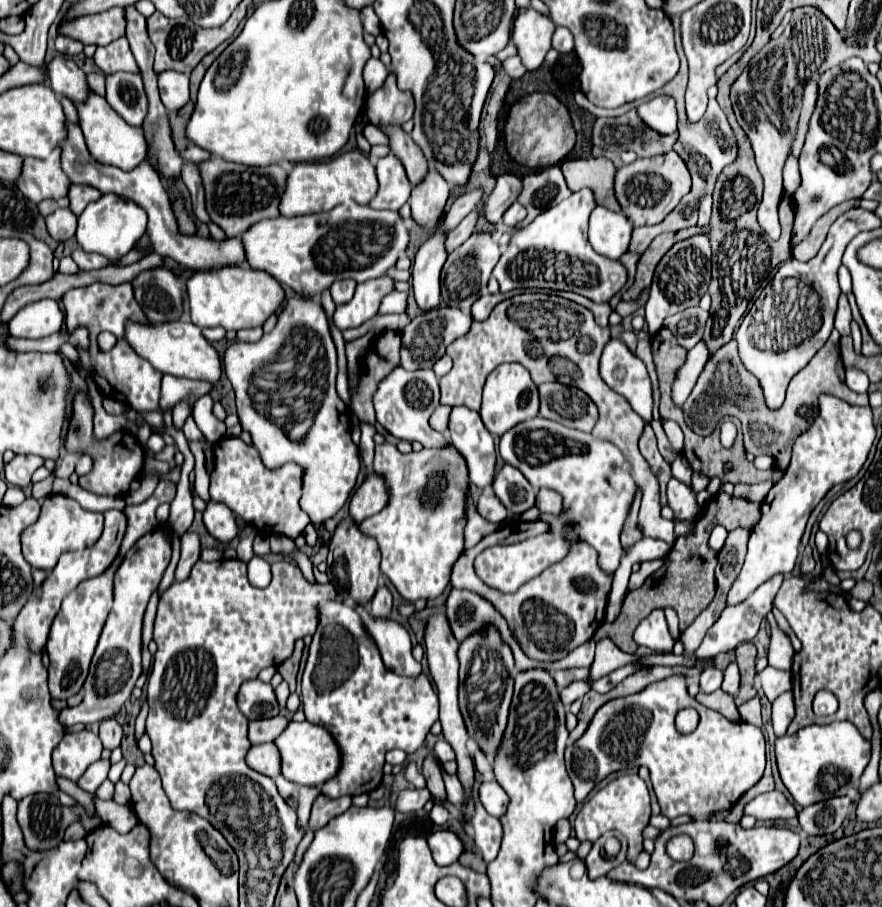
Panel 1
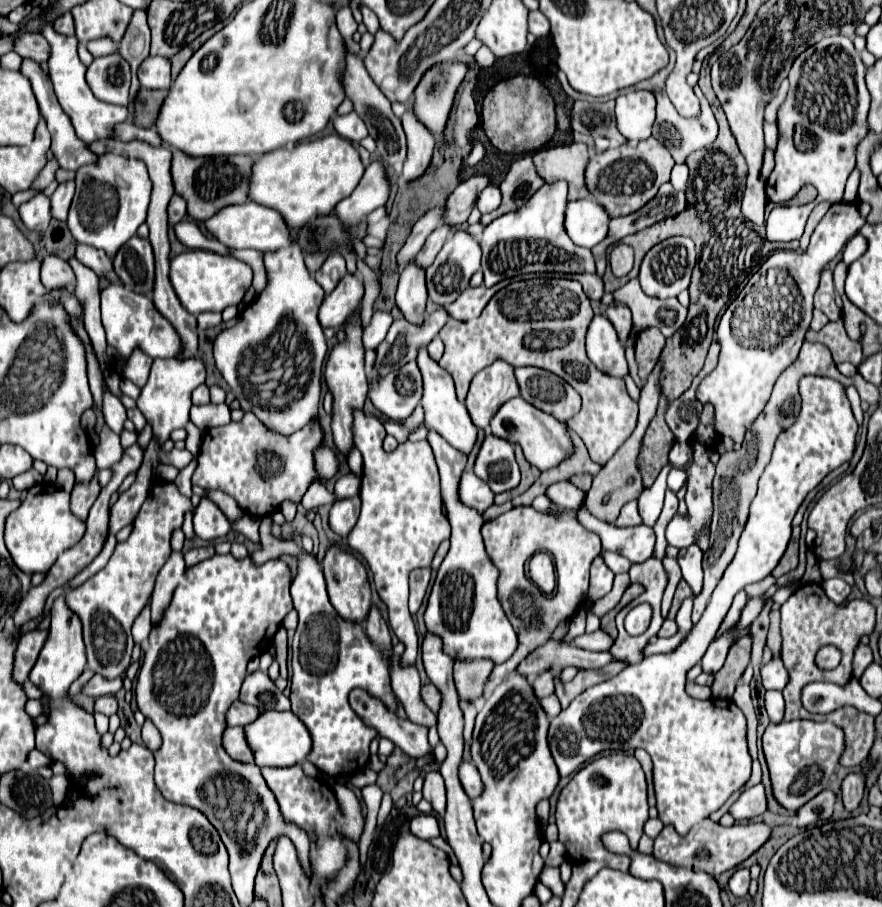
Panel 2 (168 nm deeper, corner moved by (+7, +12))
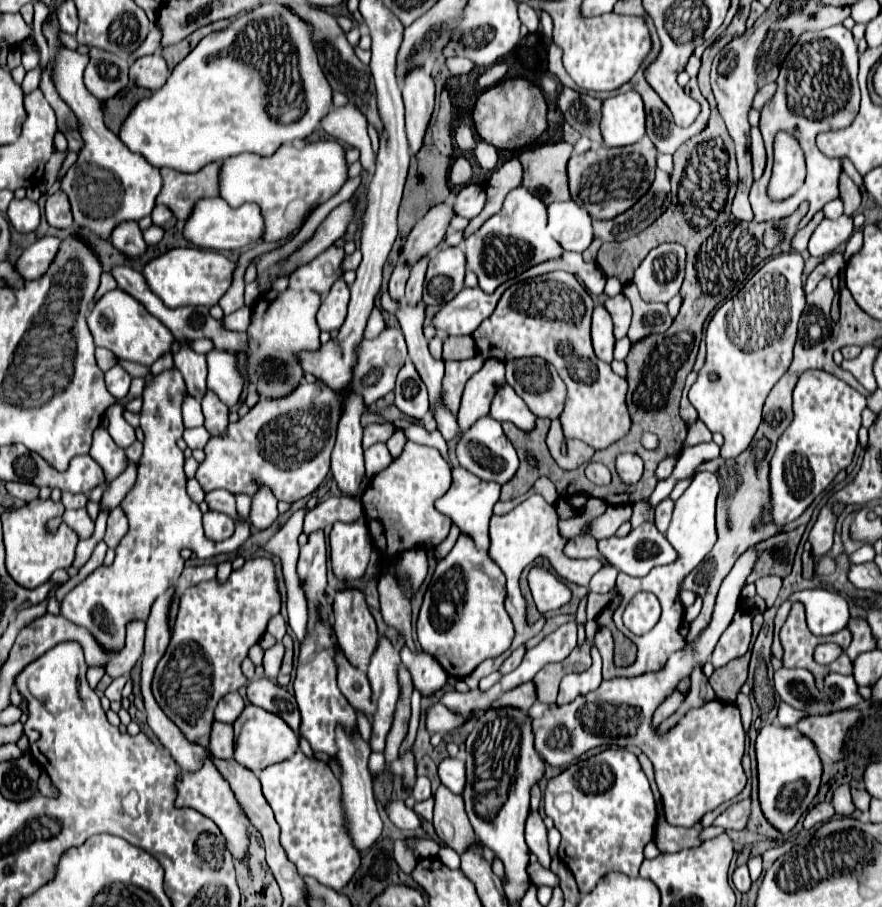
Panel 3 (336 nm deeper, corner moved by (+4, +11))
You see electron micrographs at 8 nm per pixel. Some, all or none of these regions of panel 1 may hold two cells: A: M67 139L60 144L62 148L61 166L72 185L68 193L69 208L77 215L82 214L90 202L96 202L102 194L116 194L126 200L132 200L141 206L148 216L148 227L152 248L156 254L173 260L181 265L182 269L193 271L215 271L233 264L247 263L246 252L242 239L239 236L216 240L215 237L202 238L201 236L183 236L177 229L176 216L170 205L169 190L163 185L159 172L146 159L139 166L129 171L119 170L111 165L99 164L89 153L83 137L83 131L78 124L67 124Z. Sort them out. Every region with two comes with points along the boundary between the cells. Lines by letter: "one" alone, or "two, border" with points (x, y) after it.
A: two, border (72, 185), (77, 183), (90, 184), (102, 193)

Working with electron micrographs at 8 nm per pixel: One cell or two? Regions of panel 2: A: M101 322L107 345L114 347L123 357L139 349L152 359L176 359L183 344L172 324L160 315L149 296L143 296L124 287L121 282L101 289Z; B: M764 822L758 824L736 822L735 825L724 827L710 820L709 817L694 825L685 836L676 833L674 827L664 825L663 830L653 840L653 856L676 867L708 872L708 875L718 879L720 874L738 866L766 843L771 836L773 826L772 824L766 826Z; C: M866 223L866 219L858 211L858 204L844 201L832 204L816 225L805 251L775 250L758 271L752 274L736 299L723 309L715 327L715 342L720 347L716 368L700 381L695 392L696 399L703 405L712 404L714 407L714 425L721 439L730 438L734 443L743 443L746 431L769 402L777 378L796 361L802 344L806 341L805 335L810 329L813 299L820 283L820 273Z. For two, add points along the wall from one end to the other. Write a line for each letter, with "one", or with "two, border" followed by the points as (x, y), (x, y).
A: one
B: one
C: one

